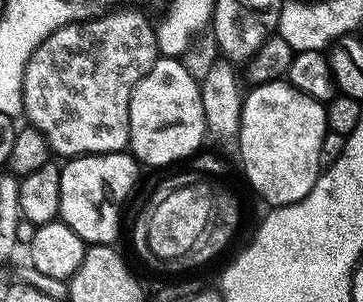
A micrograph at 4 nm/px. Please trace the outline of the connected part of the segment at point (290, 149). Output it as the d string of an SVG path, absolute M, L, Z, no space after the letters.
M285 80L254 85L251 90L242 99L242 118L236 142L246 181L267 201L267 206L291 205L312 191L323 168L320 143L324 143L328 132L326 106L296 91L296 87Z

